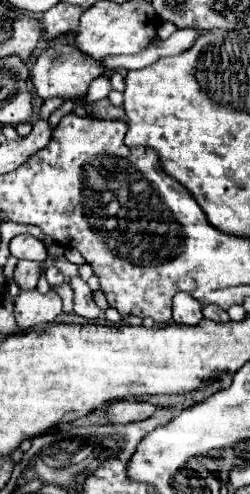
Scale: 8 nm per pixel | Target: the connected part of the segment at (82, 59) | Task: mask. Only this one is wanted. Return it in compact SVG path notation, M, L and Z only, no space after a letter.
M55 44L51 48L45 48L39 58L35 60L35 66L31 70L31 82L37 90L37 94L43 100L49 100L53 96L65 98L65 100L73 100L75 96L81 96L87 92L89 84L93 78L97 78L99 74L105 72L105 66L100 62L89 60L87 56L81 56L81 52L77 52L73 46L65 46L65 44Z

